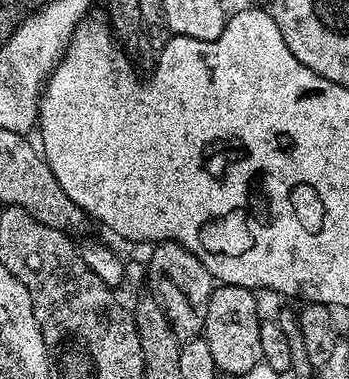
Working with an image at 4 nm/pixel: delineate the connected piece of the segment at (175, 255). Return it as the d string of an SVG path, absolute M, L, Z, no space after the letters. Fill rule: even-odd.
M170 241L159 242L152 247L152 250L153 255L149 258L149 286L154 291L150 291L152 291L157 302L163 308L163 312L167 316L167 320L171 324L175 336L179 340L198 337L205 328L207 300L213 291L215 279L211 276L211 272L207 272L203 260L199 260L199 256L195 256L183 244Z

